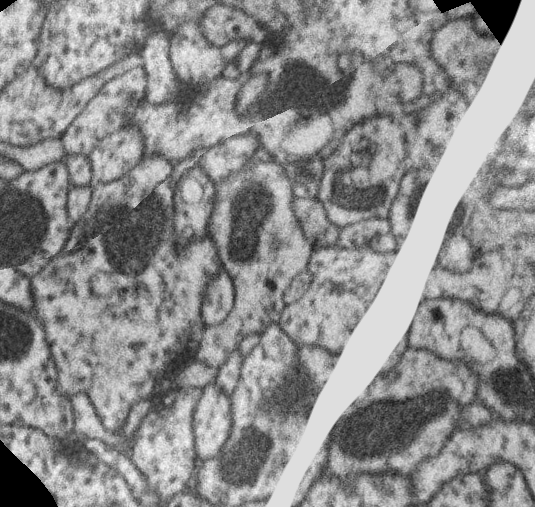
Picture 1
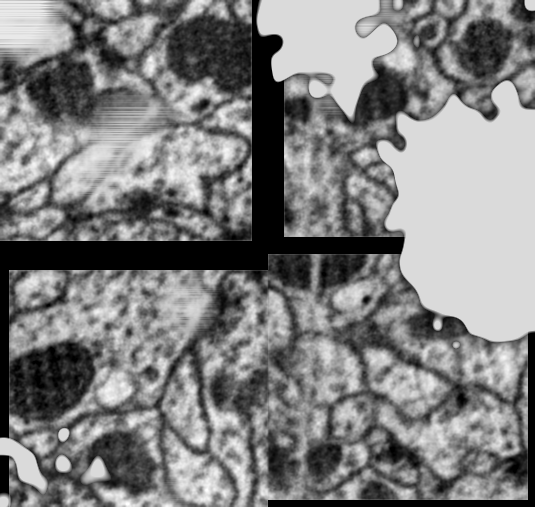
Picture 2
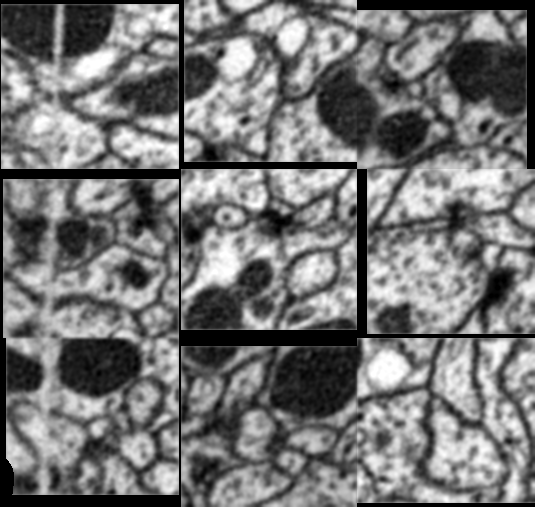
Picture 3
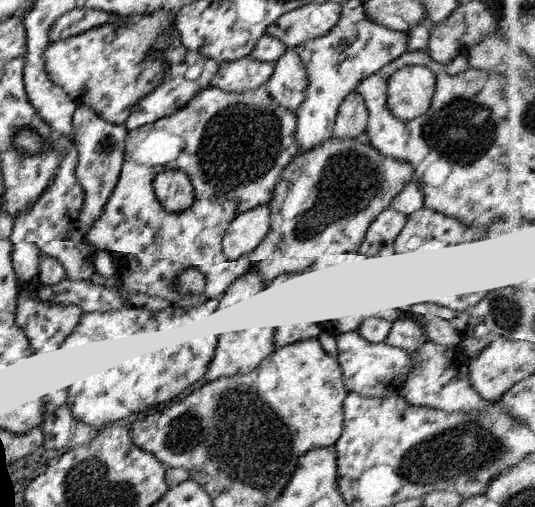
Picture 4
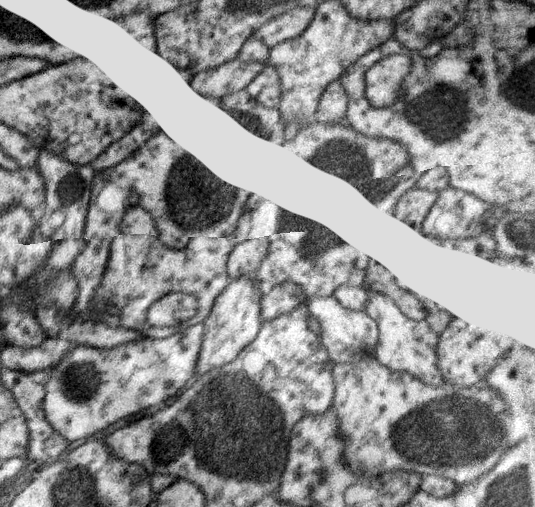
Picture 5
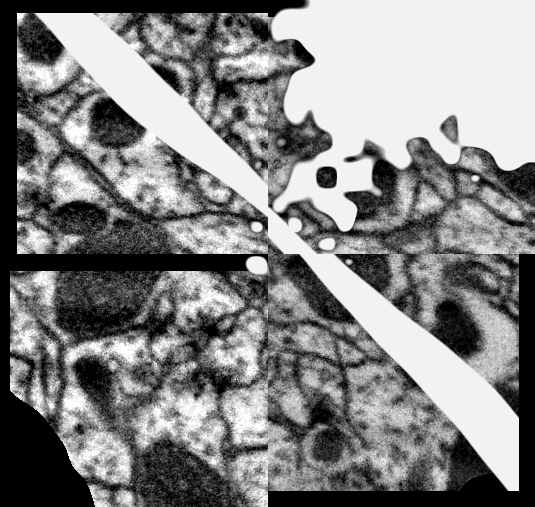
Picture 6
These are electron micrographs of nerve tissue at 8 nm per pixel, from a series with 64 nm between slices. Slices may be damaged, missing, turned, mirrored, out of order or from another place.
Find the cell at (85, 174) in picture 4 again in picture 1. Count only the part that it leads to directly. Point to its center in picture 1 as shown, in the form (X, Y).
(0, 281)

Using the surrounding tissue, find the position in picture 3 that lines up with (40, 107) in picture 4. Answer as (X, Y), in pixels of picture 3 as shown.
(515, 419)

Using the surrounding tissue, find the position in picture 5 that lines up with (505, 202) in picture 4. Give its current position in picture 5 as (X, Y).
(528, 174)

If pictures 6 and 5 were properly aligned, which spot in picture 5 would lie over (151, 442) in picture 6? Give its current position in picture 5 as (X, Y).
(395, 439)

